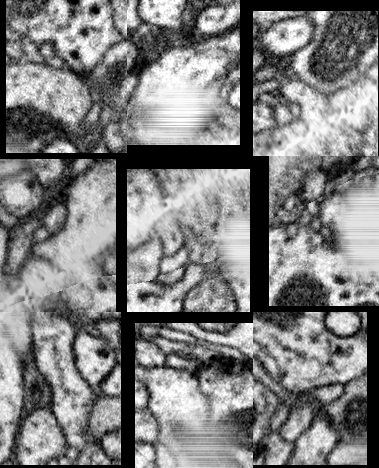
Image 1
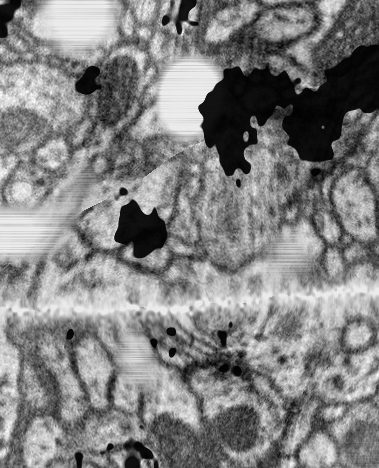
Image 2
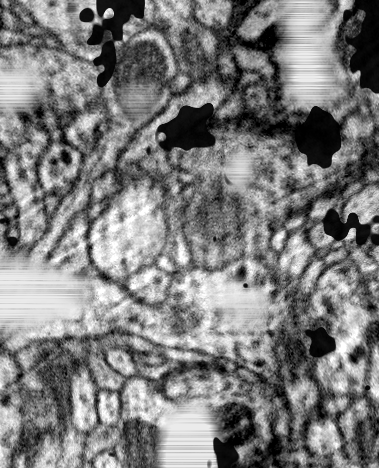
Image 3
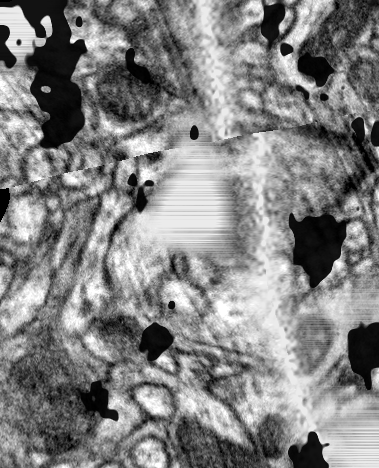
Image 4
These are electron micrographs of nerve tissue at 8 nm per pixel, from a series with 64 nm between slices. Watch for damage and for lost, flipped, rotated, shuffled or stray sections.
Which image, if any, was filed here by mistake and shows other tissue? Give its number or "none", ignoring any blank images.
none

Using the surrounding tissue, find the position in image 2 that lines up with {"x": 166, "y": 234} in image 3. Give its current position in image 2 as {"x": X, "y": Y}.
{"x": 172, "y": 217}

